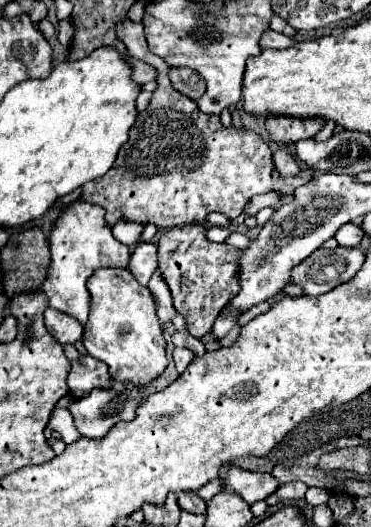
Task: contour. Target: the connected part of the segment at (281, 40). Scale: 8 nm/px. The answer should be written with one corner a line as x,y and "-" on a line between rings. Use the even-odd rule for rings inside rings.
268,29
264,35
262,35
262,39
260,39
260,47
262,49
268,49
268,47
272,47
272,49
288,49
288,47
292,47
296,41
292,39
292,37
286,37
286,35
282,35
282,33
276,33
276,31
272,31
272,29

